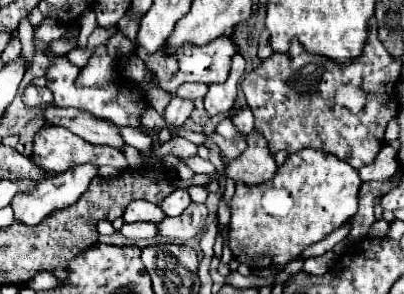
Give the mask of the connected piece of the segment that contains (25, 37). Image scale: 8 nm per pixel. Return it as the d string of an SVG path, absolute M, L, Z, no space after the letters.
M26 17L23 18L18 27L18 37L22 46L21 57L26 61L26 69L32 65L34 57L33 34L34 27Z

